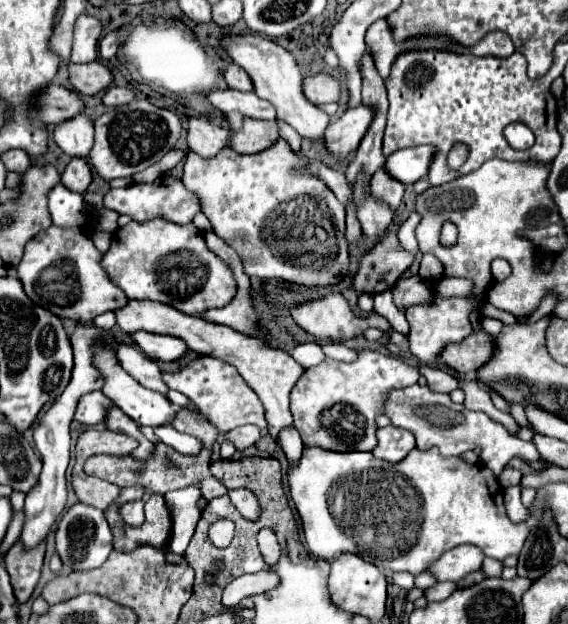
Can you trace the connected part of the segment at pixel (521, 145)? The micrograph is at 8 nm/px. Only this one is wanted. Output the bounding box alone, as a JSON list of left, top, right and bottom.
[503,123,535,149]

